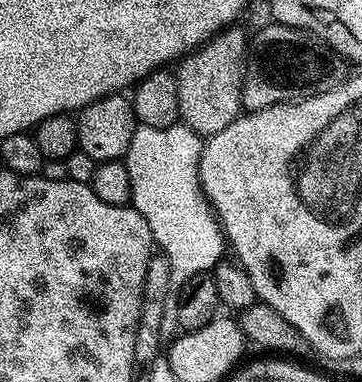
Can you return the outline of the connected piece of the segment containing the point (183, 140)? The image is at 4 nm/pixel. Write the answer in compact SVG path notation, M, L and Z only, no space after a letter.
M182 122L168 128L138 126L124 157L130 174L131 205L146 219L153 243L167 257L171 267L161 319L162 340L166 342L180 330L177 320L181 289L191 277L212 271L221 263L224 248L226 252L223 228L200 185L203 145L202 138Z

